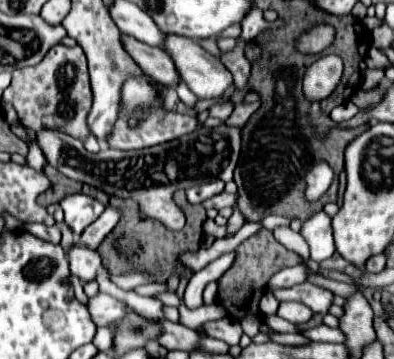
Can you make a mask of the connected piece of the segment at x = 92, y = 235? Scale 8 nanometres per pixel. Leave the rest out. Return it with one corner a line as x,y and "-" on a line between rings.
107,206
105,212
89,228
85,228
85,232
81,234
79,244
95,250
103,242
103,238
117,226
117,222
121,220
121,216
123,216
123,210
121,208

